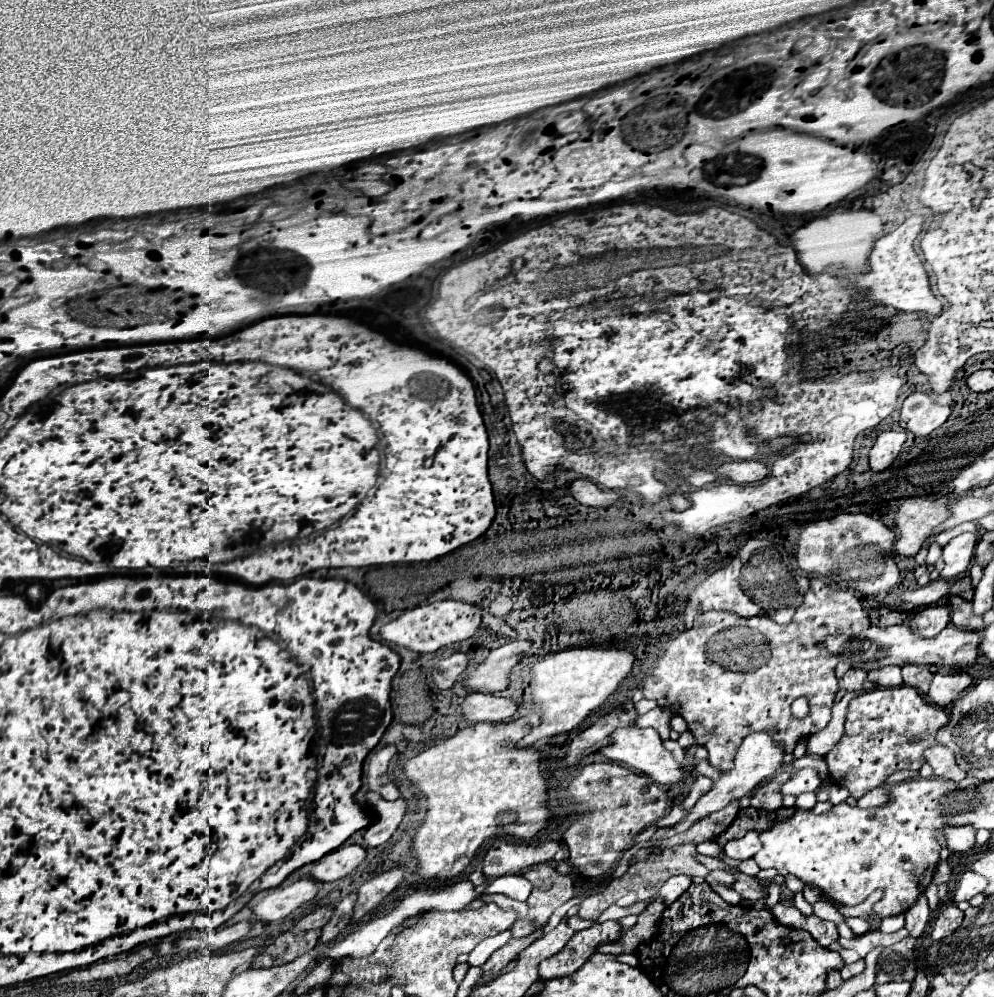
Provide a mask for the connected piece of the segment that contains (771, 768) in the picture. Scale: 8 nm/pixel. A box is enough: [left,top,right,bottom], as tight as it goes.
[663,732,783,838]

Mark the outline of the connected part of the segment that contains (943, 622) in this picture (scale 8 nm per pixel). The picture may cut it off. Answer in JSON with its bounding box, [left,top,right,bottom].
[911,606,951,638]

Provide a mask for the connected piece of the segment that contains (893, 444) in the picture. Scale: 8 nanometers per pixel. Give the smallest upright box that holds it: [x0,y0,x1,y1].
[869,430,907,472]

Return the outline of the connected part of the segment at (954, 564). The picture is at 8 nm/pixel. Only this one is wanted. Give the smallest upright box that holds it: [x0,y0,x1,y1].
[939,534,977,580]

